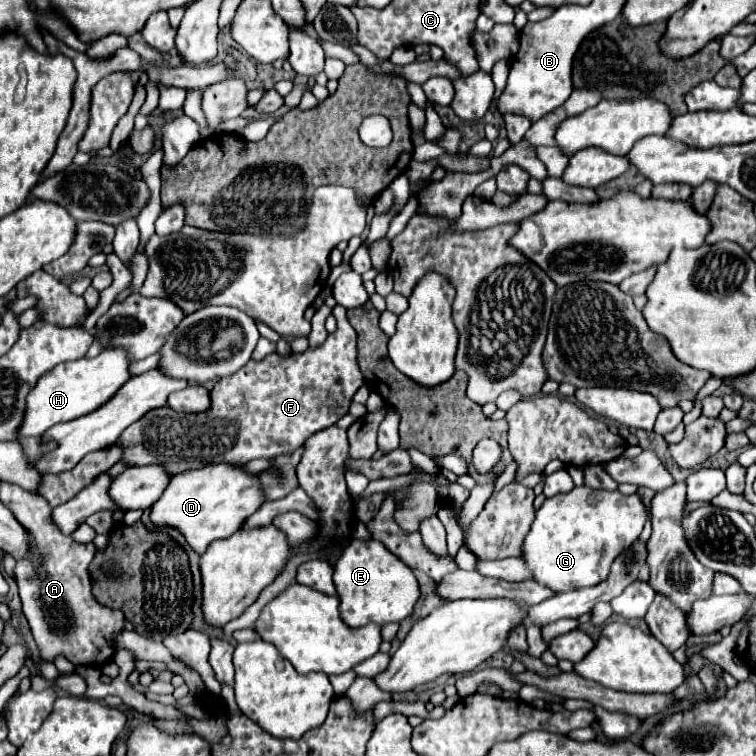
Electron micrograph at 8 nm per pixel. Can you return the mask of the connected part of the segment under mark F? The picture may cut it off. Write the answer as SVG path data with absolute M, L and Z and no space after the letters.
M337 305L331 312L335 315L337 329L321 347L309 347L305 353L289 355L271 353L261 361L247 361L247 365L243 365L237 373L217 381L213 387L213 405L205 413L177 413L165 405L149 411L145 417L135 421L119 437L119 443L123 445L123 461L127 461L131 467L161 461L167 465L167 471L175 475L219 461L247 463L257 457L275 459L299 449L313 433L335 425L343 415L349 413L353 395L365 383L365 379L357 363L357 333L347 321L345 309Z

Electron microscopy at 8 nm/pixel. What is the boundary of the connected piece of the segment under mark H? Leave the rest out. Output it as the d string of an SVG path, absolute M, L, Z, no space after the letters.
M123 347L103 349L93 359L75 359L59 363L51 373L43 375L37 387L29 393L27 413L19 429L19 437L31 437L31 435L39 437L55 423L71 421L99 409L131 379L129 365L131 365L129 353Z

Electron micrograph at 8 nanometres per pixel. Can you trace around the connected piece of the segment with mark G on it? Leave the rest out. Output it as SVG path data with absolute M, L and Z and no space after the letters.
M573 487L569 493L559 497L545 499L541 509L535 513L535 521L523 541L521 559L525 561L527 571L531 573L533 581L549 587L553 593L573 591L583 587L599 585L599 581L607 579L609 567L615 557L641 535L643 525L647 519L647 509L641 503L639 495L623 495L619 491L597 491L591 487Z

